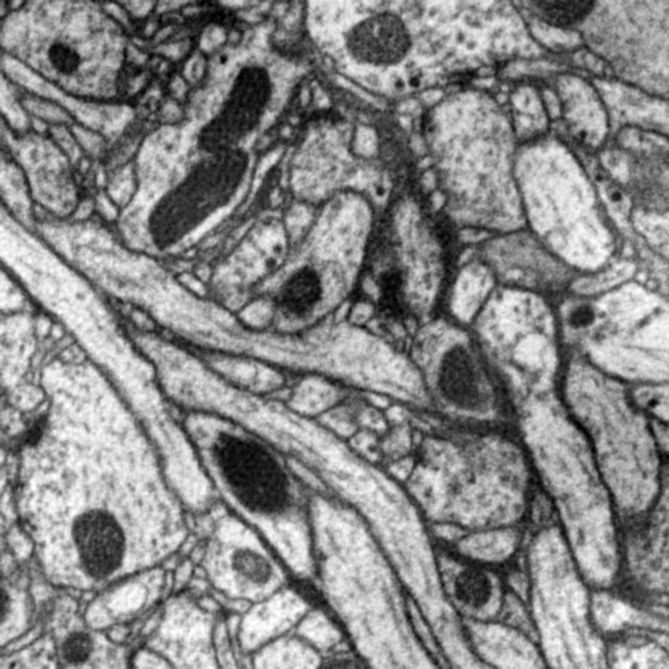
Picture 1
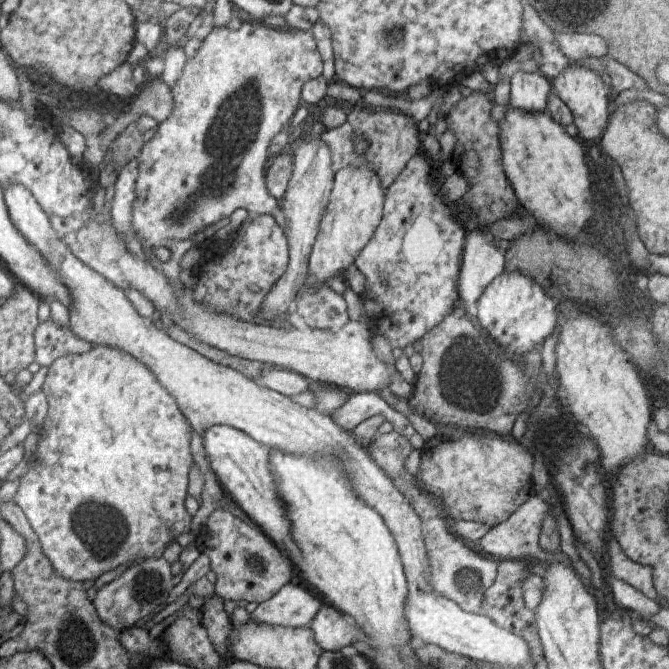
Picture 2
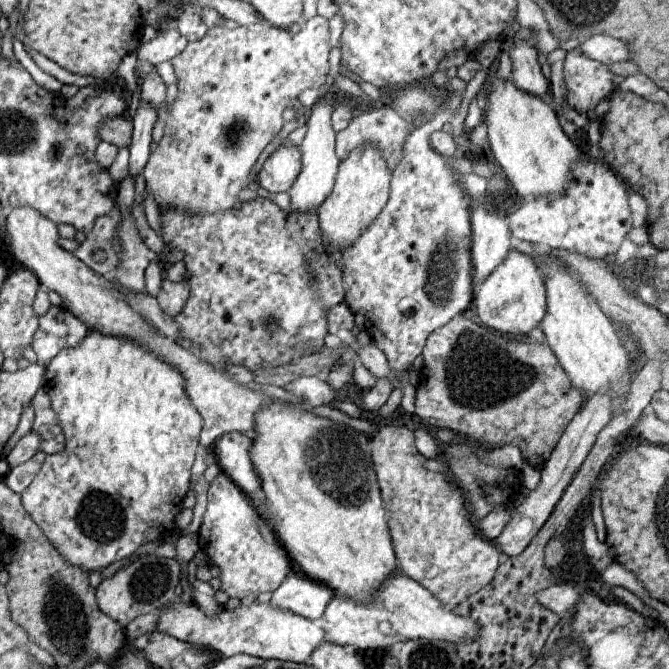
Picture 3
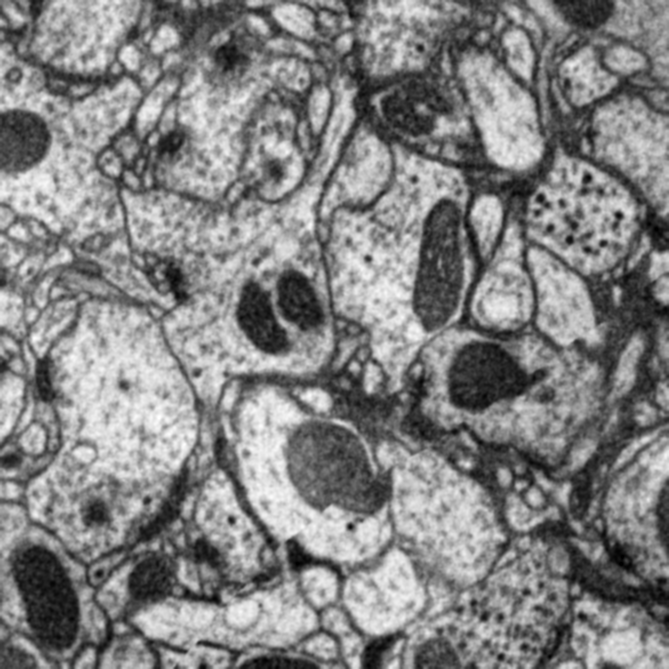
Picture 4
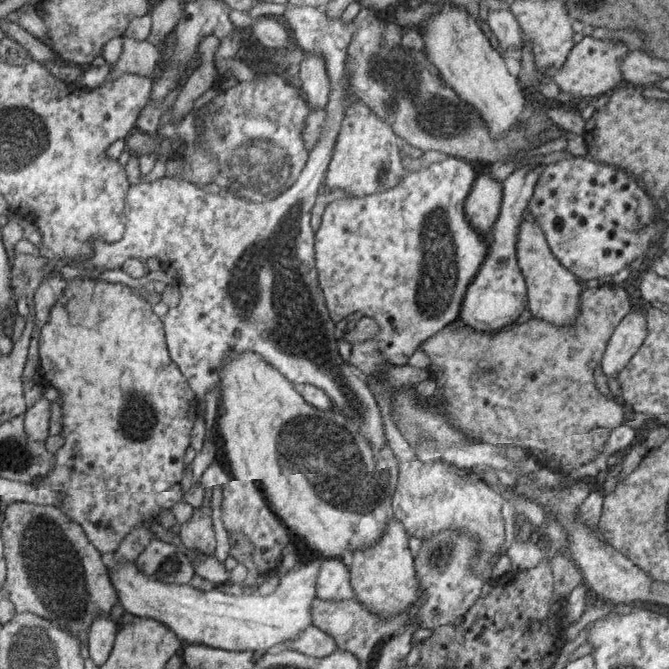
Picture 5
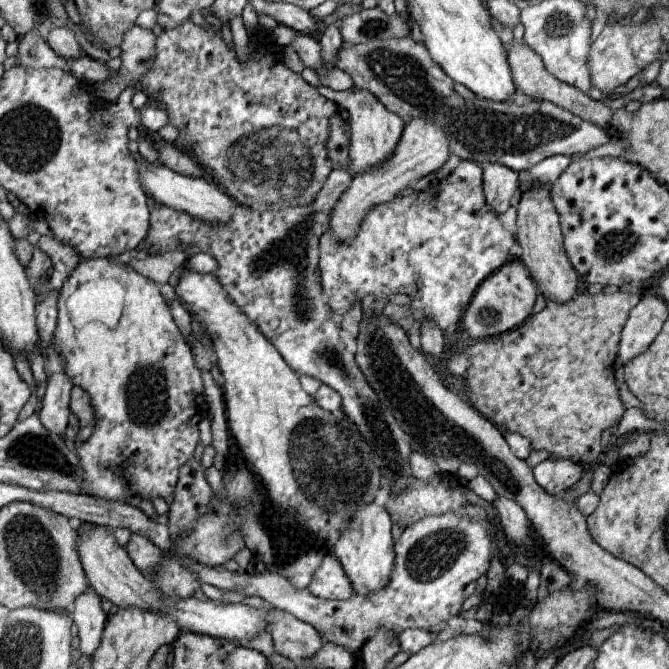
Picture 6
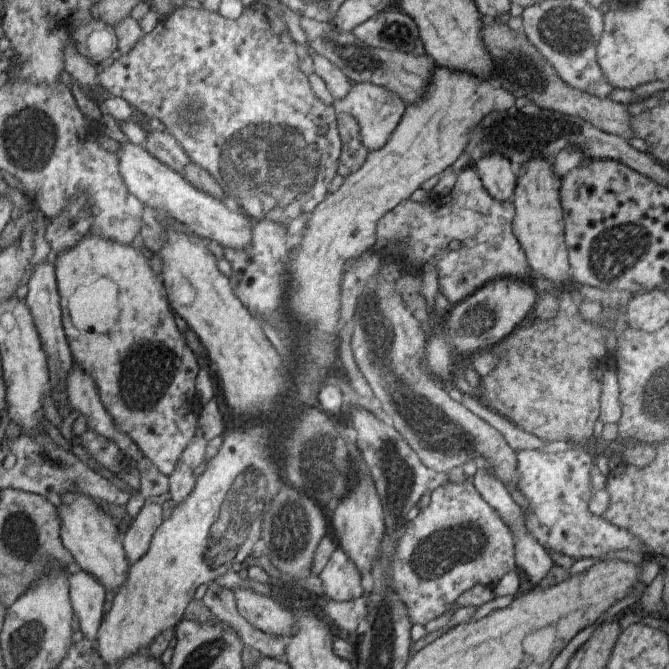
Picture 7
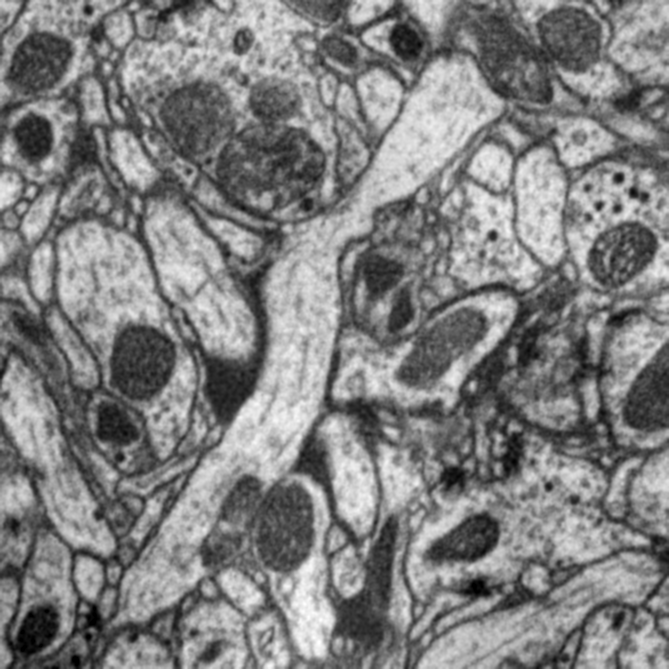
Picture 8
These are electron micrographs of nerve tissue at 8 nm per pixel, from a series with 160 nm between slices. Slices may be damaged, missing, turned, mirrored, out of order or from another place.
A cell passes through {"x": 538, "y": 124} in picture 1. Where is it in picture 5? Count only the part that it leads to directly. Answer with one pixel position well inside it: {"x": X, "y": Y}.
{"x": 503, "y": 24}

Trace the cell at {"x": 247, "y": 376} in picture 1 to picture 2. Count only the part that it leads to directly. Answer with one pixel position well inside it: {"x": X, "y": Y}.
{"x": 289, "y": 383}

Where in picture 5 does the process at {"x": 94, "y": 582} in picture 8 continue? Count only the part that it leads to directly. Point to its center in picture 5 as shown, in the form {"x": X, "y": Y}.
{"x": 102, "y": 634}

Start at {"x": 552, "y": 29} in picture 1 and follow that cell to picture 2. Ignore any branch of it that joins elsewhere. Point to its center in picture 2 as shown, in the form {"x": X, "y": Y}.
{"x": 578, "y": 47}

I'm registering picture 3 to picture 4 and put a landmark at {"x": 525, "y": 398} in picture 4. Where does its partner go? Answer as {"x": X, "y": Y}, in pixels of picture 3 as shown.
{"x": 519, "y": 403}

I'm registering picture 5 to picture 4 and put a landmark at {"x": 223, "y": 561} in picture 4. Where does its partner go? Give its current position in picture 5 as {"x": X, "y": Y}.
{"x": 240, "y": 555}

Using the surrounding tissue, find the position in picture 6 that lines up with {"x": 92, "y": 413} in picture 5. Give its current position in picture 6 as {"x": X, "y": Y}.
{"x": 103, "y": 412}

